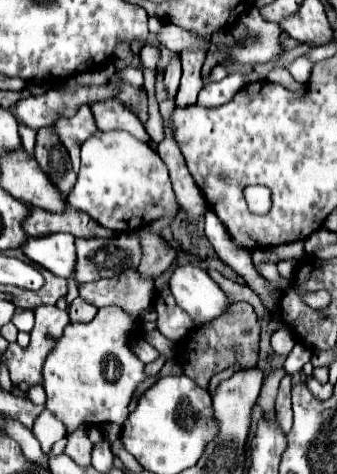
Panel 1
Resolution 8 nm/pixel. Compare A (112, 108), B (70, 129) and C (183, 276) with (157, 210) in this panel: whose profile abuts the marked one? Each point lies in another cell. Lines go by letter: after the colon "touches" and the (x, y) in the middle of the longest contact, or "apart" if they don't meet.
A: touches (125, 131)
B: touches (80, 149)
C: apart

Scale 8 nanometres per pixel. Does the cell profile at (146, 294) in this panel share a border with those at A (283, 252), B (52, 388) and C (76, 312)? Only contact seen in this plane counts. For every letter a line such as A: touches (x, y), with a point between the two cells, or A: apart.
A: apart
B: touches (121, 309)
C: touches (89, 302)

